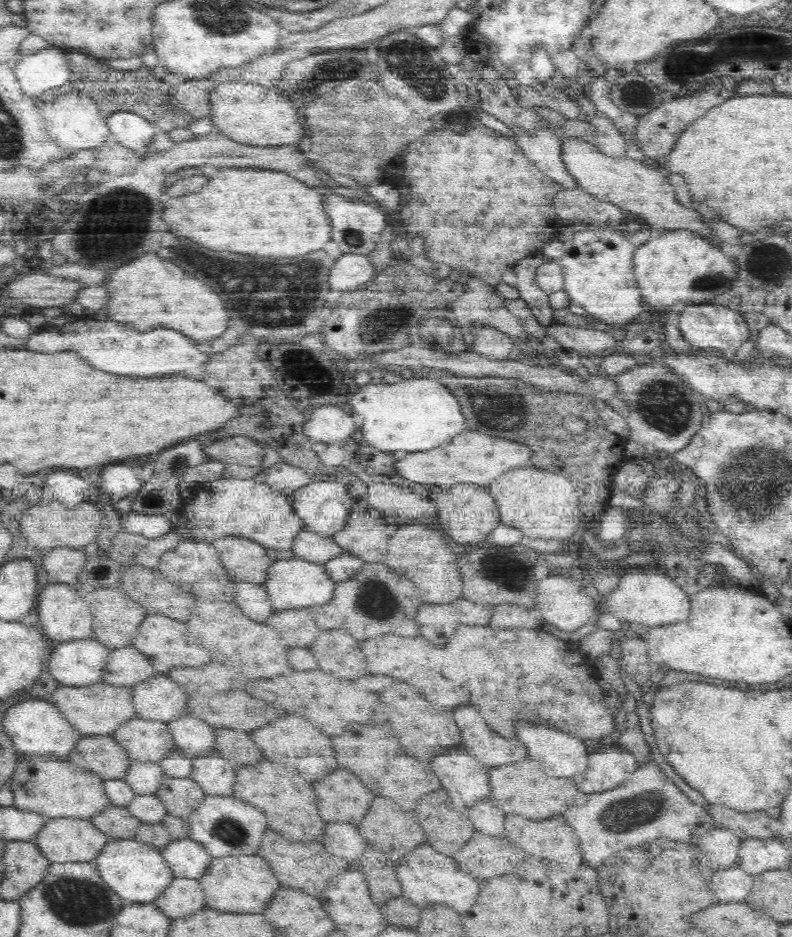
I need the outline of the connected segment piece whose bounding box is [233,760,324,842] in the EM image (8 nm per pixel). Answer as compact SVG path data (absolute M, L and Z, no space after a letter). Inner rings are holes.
M262 760L254 766L244 766L240 770L237 767L235 776L238 782L233 786L234 797L252 804L254 808L264 810L272 830L290 834L294 840L302 842L308 838L316 838L324 832L324 822L320 822L320 816L314 806L316 794L310 782L306 782L302 776L292 774L290 770L280 768L278 764L272 764L268 760Z

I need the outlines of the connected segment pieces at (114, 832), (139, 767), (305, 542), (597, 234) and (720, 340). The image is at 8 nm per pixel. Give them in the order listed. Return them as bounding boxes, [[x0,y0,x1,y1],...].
[[89,805,143,840],[123,761,166,795],[290,529,343,564],[557,227,644,327],[678,302,748,354]]

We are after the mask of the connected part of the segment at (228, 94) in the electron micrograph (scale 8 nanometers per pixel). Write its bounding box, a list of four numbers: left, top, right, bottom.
[211,82,307,146]

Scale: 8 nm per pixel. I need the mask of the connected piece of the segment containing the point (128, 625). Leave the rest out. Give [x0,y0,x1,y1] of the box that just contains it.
[84,586,148,650]

